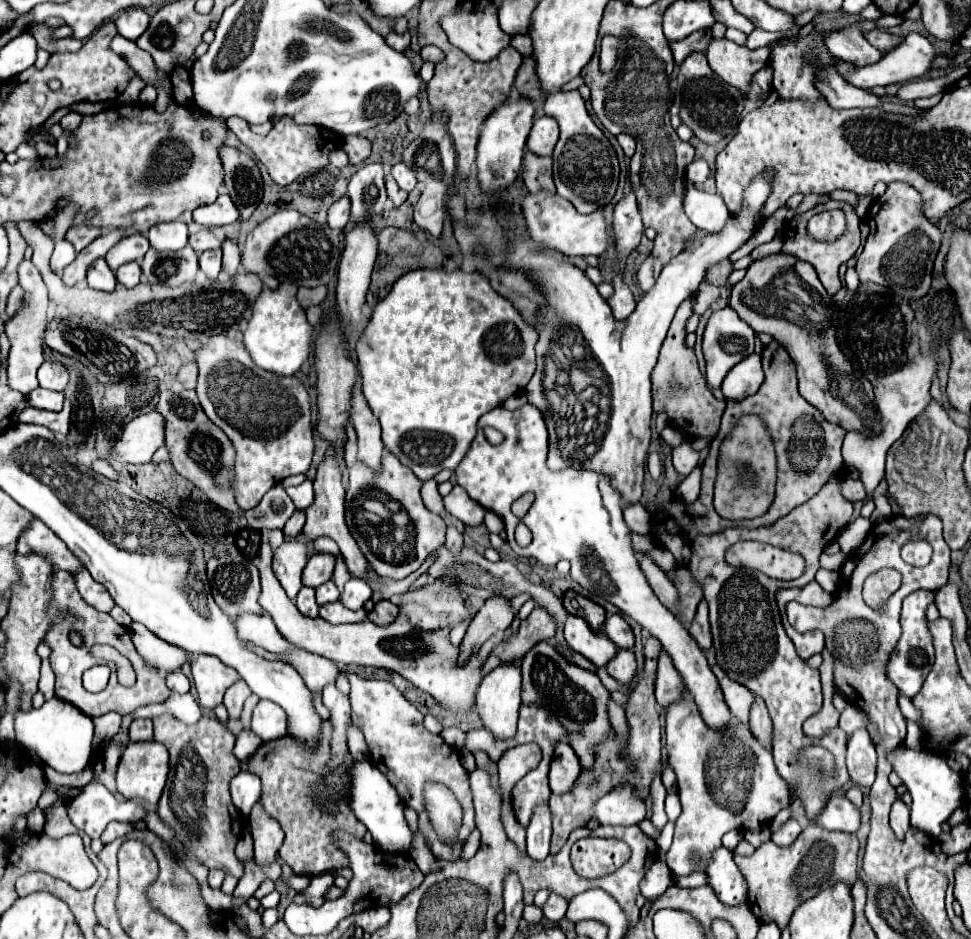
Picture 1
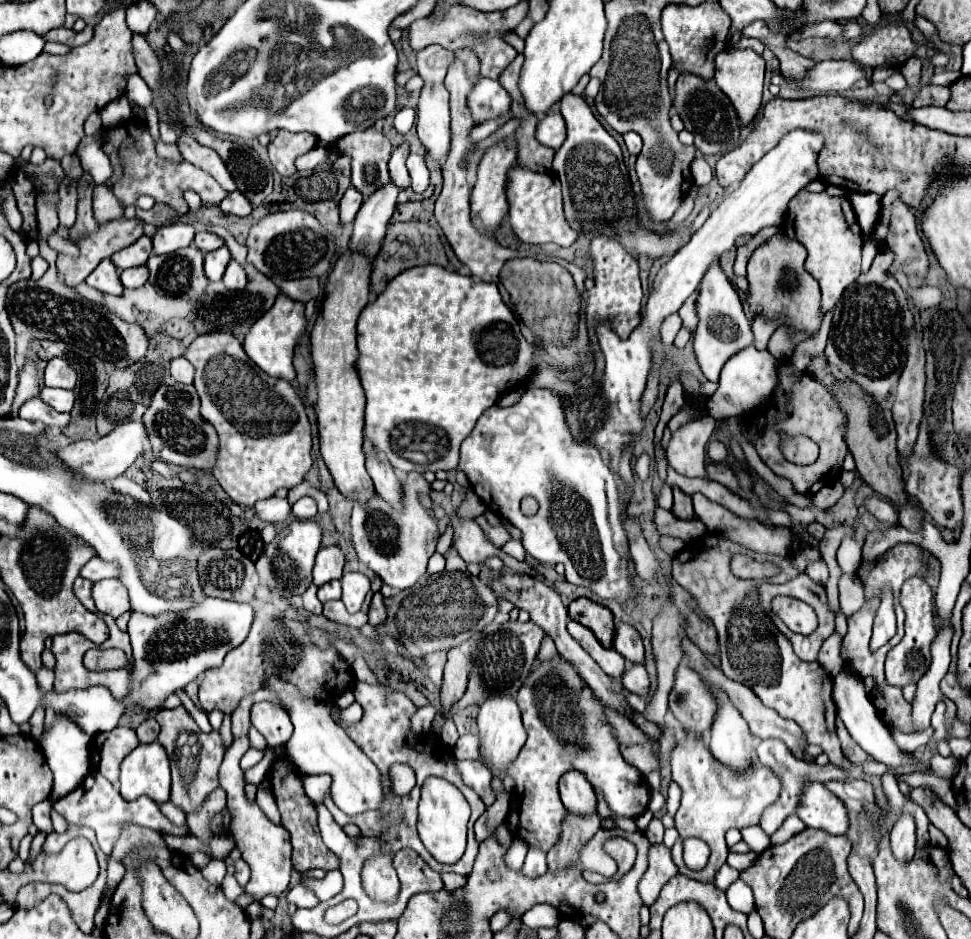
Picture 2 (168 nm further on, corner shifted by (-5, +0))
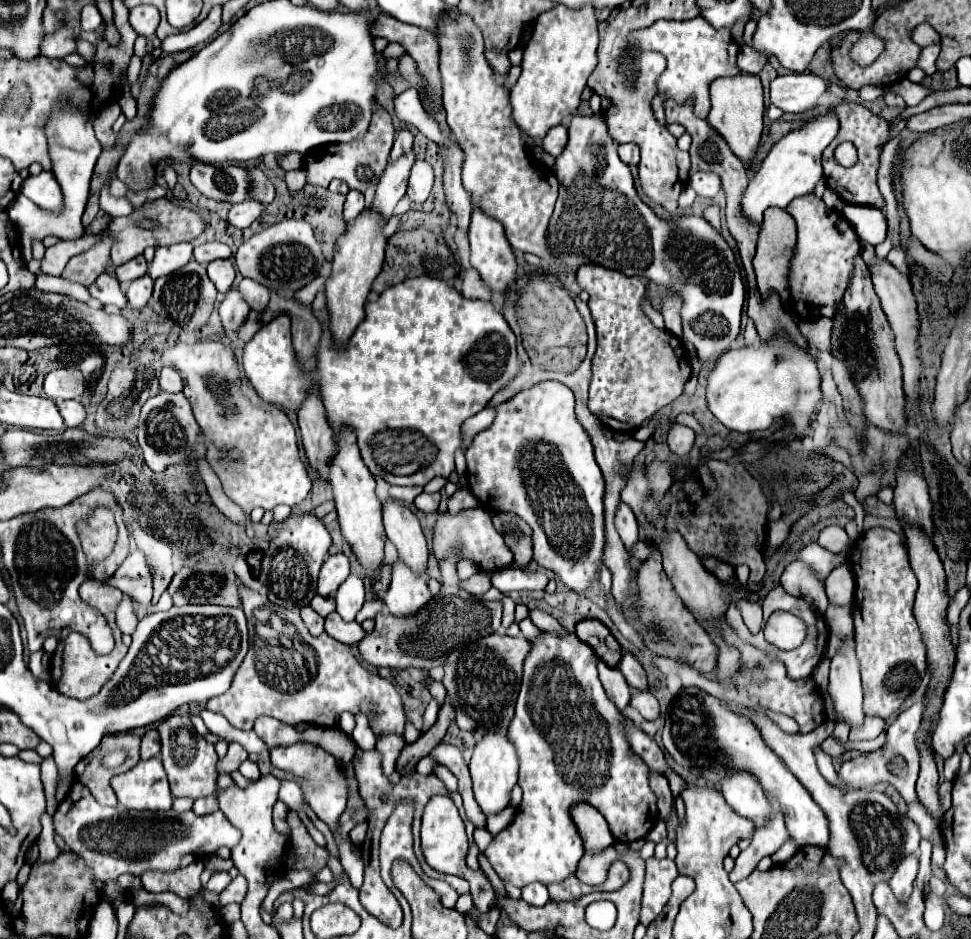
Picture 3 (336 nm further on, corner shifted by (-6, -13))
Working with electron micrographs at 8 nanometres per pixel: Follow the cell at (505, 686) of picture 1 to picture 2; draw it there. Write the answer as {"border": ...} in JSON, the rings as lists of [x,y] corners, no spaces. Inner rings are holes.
{"border":[[[489,696],[479,706],[477,714],[479,724],[479,736],[481,736],[481,750],[493,764],[493,770],[505,770],[509,762],[515,760],[519,750],[525,744],[525,728],[521,722],[521,712],[517,706],[517,700],[513,696]]]}

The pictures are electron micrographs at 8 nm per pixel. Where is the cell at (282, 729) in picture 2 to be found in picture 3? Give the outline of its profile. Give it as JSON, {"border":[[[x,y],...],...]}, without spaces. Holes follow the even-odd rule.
{"border":[[[258,717],[254,723],[254,731],[268,745],[268,749],[280,747],[280,745],[286,747],[296,741],[306,741],[306,737],[302,737],[302,733],[296,733],[292,725],[286,725],[272,717]]]}

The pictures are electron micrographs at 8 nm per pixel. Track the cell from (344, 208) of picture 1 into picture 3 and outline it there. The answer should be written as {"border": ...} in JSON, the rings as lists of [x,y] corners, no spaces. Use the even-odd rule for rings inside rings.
{"border":[[[350,189],[348,195],[346,195],[346,203],[344,203],[344,219],[346,219],[346,221],[356,219],[364,209],[366,209],[366,205],[364,205],[364,195],[362,195],[360,191]]]}

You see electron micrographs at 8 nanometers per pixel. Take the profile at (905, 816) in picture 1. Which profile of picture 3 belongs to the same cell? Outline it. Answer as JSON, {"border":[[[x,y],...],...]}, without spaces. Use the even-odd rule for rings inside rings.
{"border":[[[908,855],[900,861],[896,873],[892,875],[890,879],[890,887],[892,891],[896,893],[896,899],[900,903],[908,901],[910,893],[912,893],[912,887],[914,887],[914,879],[916,879],[916,873],[918,873],[918,859]]]}

